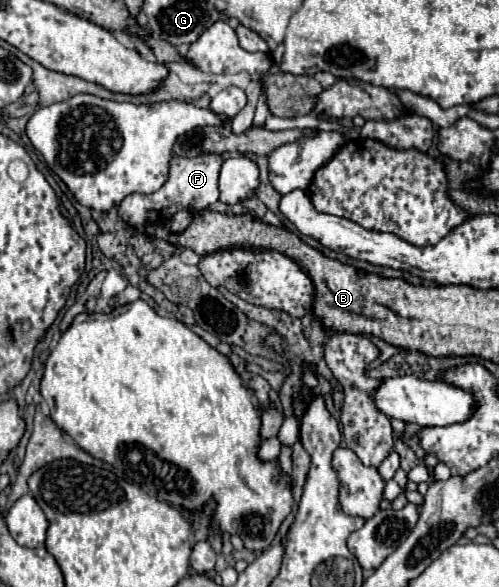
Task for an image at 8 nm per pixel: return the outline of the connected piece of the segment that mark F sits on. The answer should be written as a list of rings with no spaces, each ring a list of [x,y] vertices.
[[[200,154],[196,158],[180,158],[174,156],[170,160],[170,176],[164,186],[152,194],[130,194],[118,206],[118,216],[136,228],[142,228],[148,222],[164,222],[170,220],[178,210],[192,206],[192,210],[204,210],[214,204],[220,196],[218,192],[218,172],[222,168],[222,158],[218,154]]]

